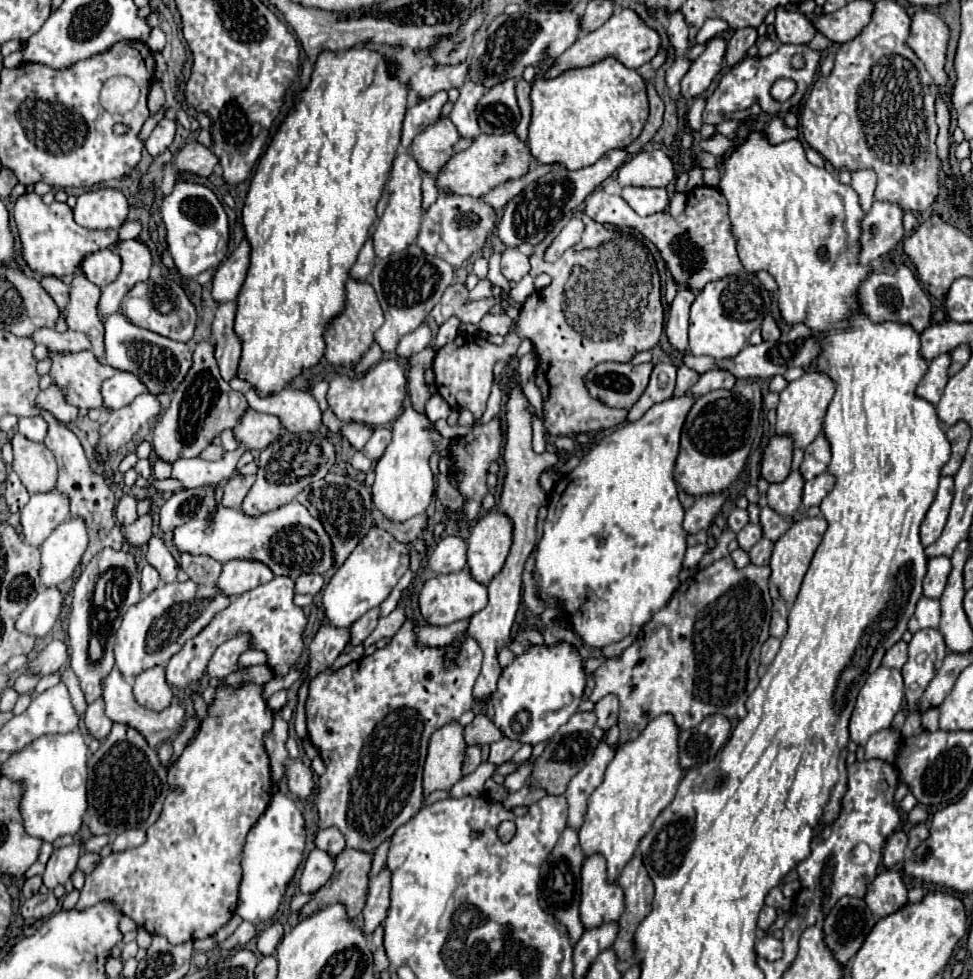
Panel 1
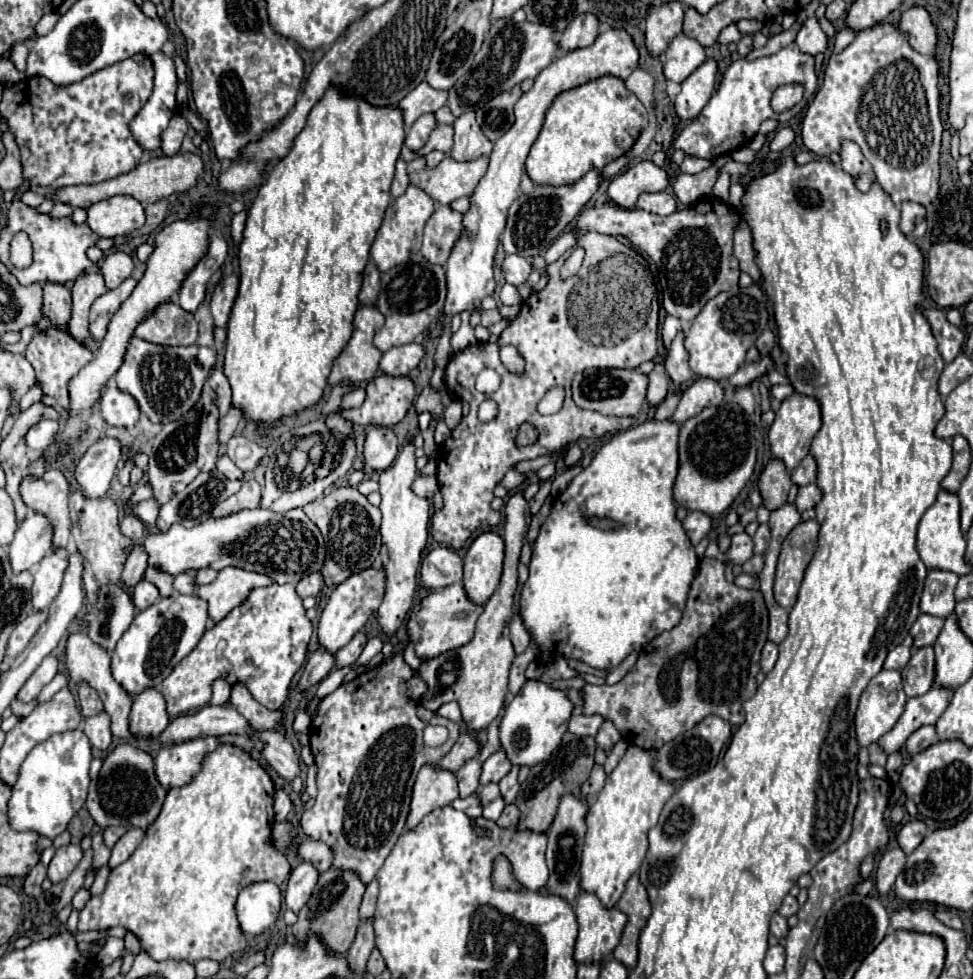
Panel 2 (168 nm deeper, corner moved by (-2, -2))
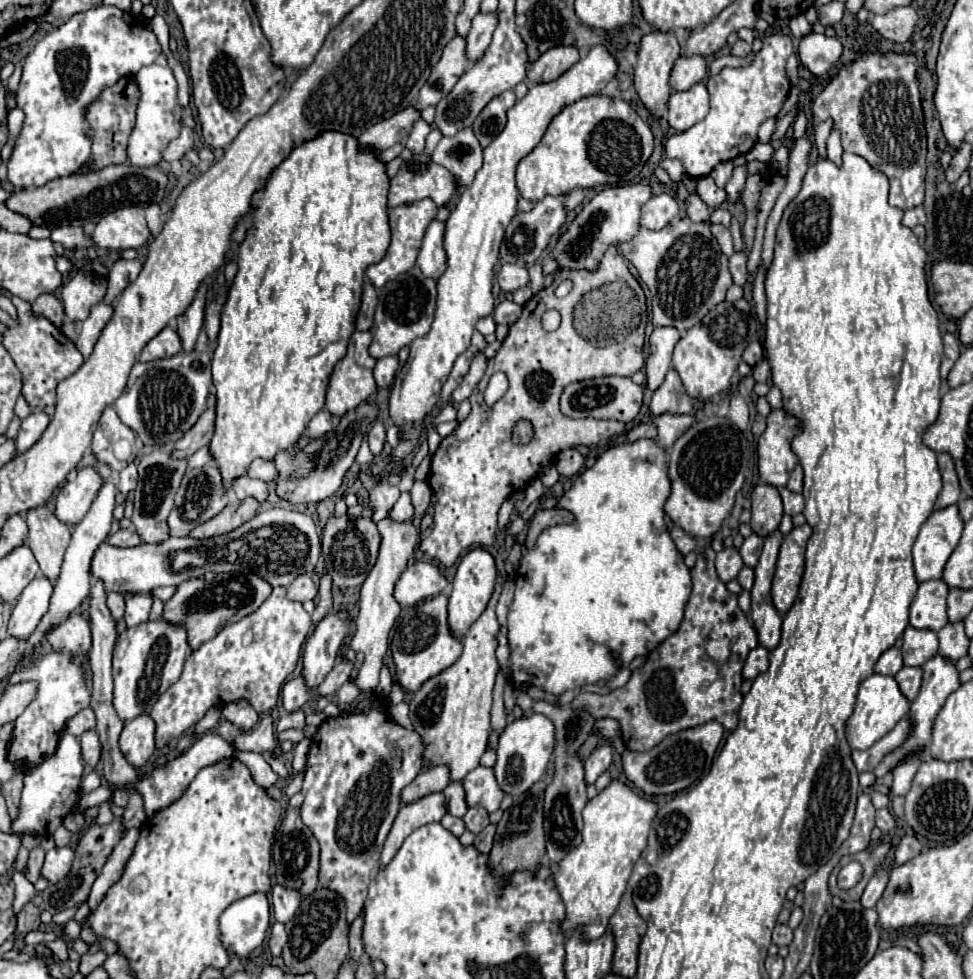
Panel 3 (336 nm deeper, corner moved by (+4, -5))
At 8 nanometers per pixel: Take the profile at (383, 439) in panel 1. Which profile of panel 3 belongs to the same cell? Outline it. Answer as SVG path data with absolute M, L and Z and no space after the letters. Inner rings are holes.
M374 423L370 433L368 433L368 441L370 441L370 451L374 457L378 457L384 449L384 443L386 443L386 429L382 423Z

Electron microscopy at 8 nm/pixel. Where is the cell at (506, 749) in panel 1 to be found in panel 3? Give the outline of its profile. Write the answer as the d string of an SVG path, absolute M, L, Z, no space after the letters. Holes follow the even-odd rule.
M478 765L474 771L470 771L466 775L464 789L466 789L468 805L482 805L488 813L496 811L504 797L502 789L498 787L498 781L494 777L494 771L490 767L482 767L482 765Z

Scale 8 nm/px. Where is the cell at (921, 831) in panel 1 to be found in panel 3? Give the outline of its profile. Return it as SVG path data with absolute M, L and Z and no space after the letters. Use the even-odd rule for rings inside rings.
M904 835L898 845L894 847L894 855L896 855L896 865L902 865L906 861L910 861L914 855L918 855L922 849L920 841L916 839L916 835Z

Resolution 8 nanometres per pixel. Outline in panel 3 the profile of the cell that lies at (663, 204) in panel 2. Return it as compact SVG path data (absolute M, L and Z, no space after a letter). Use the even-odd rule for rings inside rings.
M654 195L648 203L642 205L640 225L648 229L662 229L678 215L678 203L672 195Z

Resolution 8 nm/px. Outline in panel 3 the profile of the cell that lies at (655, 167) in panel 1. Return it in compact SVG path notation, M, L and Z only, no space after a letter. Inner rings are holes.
M646 183L636 185L622 185L622 187L606 187L598 195L592 197L590 203L576 215L568 231L558 239L554 247L554 259L560 267L598 267L598 259L608 245L618 245L622 241L632 239L638 233L638 219L640 219L640 205L652 197L652 189Z

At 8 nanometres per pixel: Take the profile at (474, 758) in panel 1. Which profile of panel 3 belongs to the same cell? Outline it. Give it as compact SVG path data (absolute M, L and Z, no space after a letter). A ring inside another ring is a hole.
M452 781L452 783L448 783L448 787L444 789L444 795L446 795L448 813L450 813L450 815L464 817L464 813L468 811L468 803L466 803L466 793L464 793L462 781Z

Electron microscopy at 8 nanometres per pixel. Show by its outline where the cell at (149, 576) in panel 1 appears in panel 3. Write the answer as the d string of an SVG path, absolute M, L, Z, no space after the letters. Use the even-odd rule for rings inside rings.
M132 593L126 599L126 613L124 613L126 625L134 627L134 625L146 621L150 615L150 607L152 607L150 593Z

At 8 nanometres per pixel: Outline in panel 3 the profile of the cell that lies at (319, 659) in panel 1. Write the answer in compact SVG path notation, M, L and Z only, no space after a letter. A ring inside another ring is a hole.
M294 677L290 679L284 689L282 689L282 705L286 711L296 711L300 709L304 703L308 703L312 699L312 691L306 685L304 677Z

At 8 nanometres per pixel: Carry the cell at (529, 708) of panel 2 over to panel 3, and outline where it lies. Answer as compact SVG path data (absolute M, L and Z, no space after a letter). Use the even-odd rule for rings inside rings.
M524 713L522 717L514 719L504 727L496 747L498 761L494 765L494 775L504 793L516 797L528 787L532 787L544 775L554 751L554 735L556 735L554 723L542 713Z

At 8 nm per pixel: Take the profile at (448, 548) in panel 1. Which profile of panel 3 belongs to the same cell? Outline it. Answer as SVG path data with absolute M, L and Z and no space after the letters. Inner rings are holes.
M416 561L398 579L394 597L402 607L416 605L428 597L442 593L446 587L448 587L448 579L436 563Z

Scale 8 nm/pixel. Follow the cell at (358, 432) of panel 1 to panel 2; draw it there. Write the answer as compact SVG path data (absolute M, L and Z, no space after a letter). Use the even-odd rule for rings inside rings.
M328 414L326 418L324 418L324 422L328 424L328 428L330 430L334 430L334 432L342 432L342 434L346 434L346 436L352 436L352 422L348 422L346 418L342 418L342 414Z

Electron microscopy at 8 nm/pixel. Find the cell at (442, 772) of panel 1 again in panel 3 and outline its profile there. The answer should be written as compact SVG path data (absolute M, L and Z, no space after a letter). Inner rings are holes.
M430 793L412 803L404 803L384 843L380 865L386 867L386 863L390 863L390 859L394 857L394 851L398 851L398 847L414 829L418 829L422 823L440 821L444 815L446 815L446 799L442 793Z

